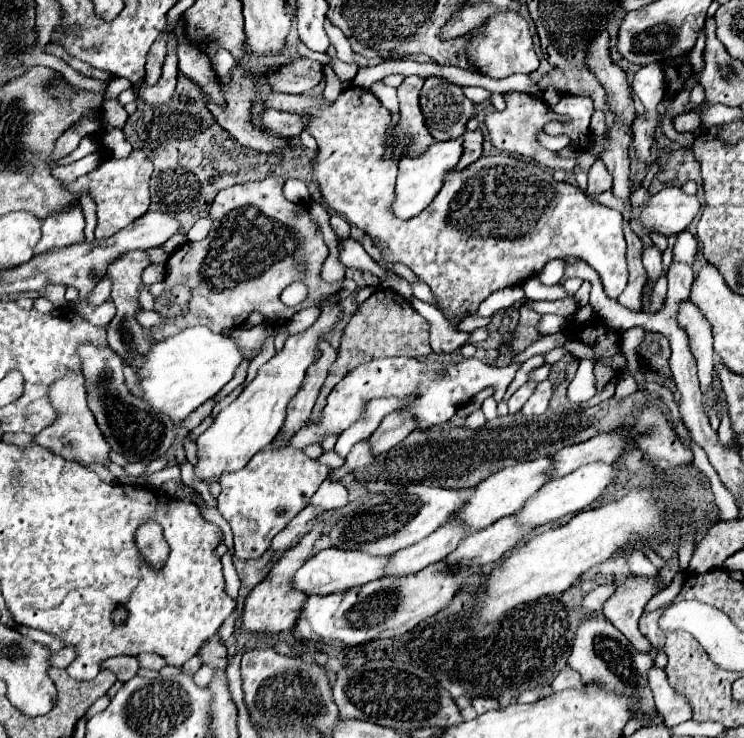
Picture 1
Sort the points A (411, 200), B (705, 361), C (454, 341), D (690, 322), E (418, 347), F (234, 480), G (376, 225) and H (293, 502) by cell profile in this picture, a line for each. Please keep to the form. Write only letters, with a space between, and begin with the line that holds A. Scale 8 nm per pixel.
A
B D
C
E
F H
G

